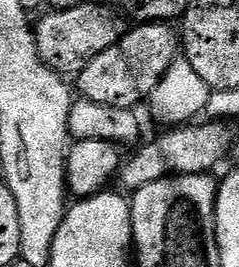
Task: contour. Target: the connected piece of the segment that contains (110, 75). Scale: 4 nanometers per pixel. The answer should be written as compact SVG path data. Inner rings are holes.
M146 21L134 26L127 30L120 41L116 41L116 45L112 45L112 49L104 49L104 53L100 53L83 71L78 72L77 94L81 98L96 101L96 105L131 109L137 108L137 103L145 104L149 100L164 73L168 73L175 59L179 58L180 35L166 21Z

